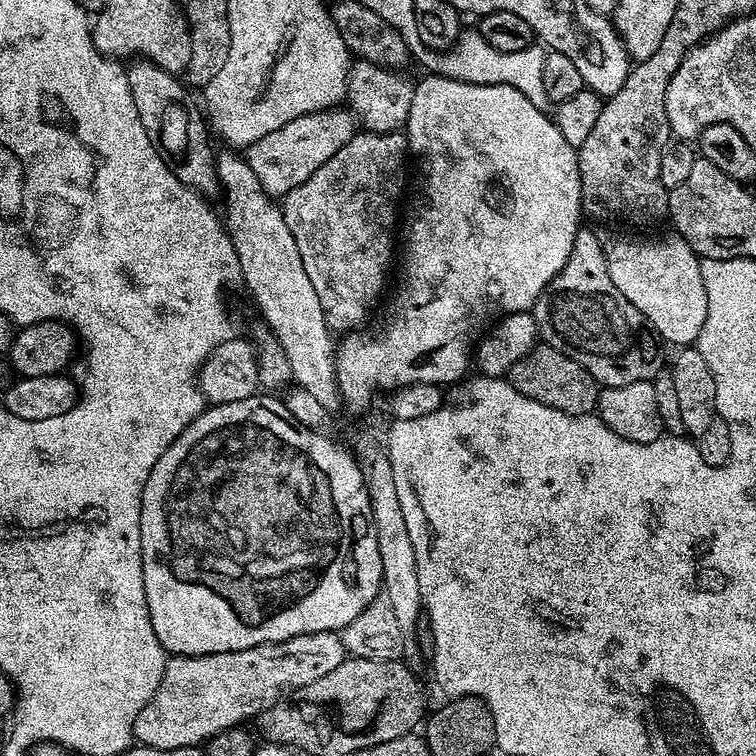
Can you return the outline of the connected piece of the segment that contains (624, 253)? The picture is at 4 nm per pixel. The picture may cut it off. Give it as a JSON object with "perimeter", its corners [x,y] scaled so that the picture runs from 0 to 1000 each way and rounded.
{"perimeter":[[[897,311],[880,317],[815,317],[800,327],[807,368],[828,396],[852,417],[874,451],[915,458],[934,423],[935,389],[930,377],[927,340]]]}

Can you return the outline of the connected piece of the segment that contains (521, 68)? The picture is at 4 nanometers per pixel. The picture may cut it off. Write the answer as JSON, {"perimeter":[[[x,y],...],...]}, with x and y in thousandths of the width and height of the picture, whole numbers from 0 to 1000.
{"perimeter":[[[614,40],[597,63],[566,66],[560,71],[562,82],[571,85],[573,97],[623,111],[673,111],[680,114],[680,119],[690,119],[693,128],[706,135],[709,143],[726,142],[722,114],[717,114],[717,87],[722,73],[718,62],[705,61],[684,70],[660,70],[643,56],[635,41]]]}

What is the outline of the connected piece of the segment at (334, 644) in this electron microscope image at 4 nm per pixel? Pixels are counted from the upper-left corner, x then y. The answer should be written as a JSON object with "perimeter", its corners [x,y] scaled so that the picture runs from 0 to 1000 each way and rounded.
{"perimeter":[[[411,836],[361,852],[343,852],[313,862],[290,862],[266,868],[228,868],[218,872],[214,902],[204,913],[204,923],[190,930],[183,950],[177,950],[175,972],[181,985],[209,992],[230,992],[235,988],[269,985],[283,971],[300,963],[321,959],[323,952],[343,948],[345,940],[366,931],[399,907],[410,907],[437,892],[458,870],[455,851],[442,836]]]}

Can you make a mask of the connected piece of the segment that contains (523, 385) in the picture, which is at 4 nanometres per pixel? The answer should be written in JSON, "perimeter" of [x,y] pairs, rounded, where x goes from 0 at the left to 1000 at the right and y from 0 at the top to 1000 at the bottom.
{"perimeter":[[[716,454],[697,466],[680,485],[671,492],[672,507],[696,526],[728,537],[731,545],[747,545],[754,553],[772,553],[788,545],[788,533],[796,517],[795,509],[759,474],[749,474],[728,456]]]}

